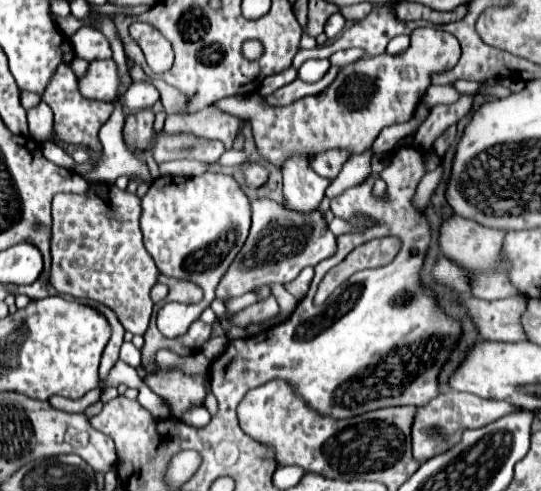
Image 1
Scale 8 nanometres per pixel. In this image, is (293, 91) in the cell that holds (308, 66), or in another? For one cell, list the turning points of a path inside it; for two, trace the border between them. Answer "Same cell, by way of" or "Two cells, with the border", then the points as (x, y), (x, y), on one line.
Two cells, with the border (297, 77), (301, 78), (303, 81), (306, 81), (307, 83), (319, 81), (319, 79), (322, 79), (327, 74), (327, 71), (332, 66)

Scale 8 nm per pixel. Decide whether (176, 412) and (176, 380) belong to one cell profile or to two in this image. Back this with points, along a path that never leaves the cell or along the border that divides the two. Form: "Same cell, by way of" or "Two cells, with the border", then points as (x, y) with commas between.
Same cell, by way of (175, 396)

